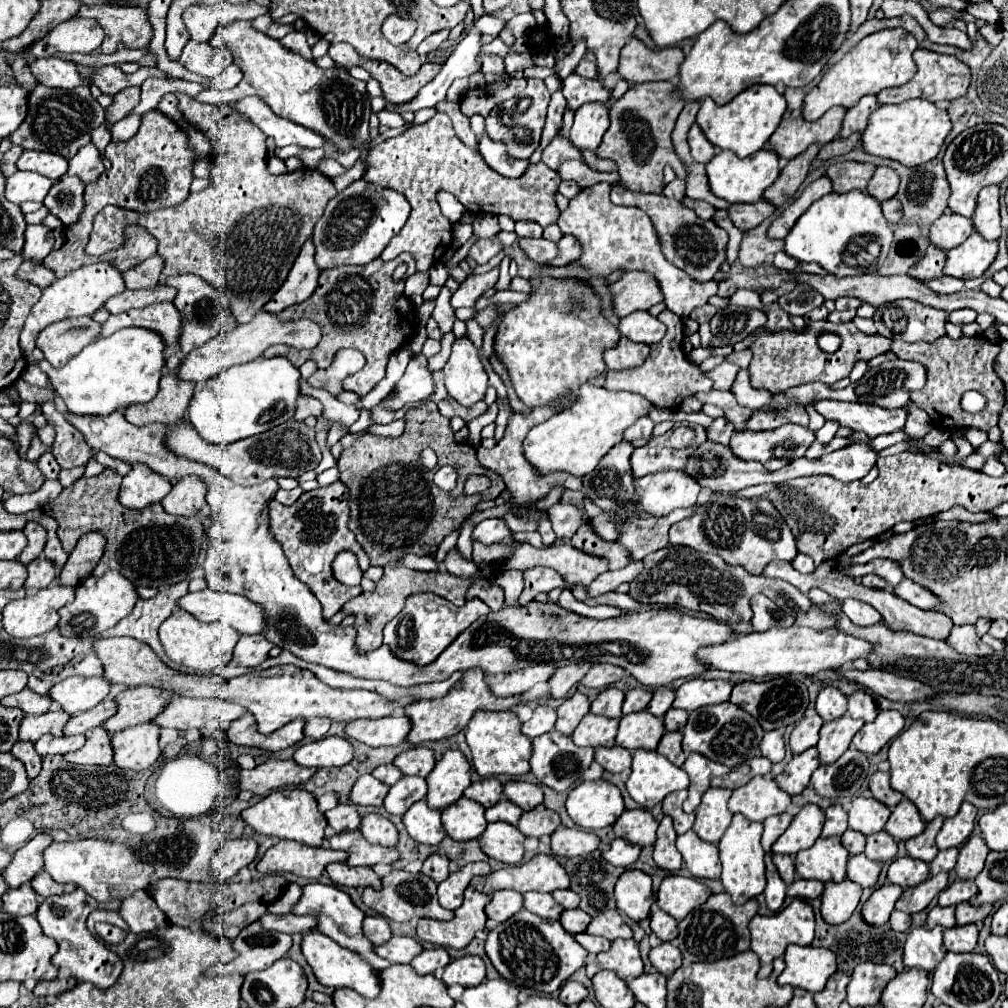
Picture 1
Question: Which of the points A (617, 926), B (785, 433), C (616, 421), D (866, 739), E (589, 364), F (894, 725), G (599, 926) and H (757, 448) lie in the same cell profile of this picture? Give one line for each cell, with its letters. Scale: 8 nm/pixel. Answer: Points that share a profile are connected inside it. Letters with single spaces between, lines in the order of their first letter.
A G
B H
C
D F
E

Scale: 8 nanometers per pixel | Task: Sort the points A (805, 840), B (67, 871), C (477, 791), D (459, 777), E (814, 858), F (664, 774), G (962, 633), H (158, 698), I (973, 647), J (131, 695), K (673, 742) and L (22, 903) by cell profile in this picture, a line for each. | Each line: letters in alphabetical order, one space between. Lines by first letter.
A
B
C
D
E
F
G I
H J
K
L

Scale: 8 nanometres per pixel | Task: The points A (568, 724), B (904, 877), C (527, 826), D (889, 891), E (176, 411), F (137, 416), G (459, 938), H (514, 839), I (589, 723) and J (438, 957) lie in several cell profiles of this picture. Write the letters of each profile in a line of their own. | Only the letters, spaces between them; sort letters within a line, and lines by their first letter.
A
B
C
D
E F
G
H
I
J

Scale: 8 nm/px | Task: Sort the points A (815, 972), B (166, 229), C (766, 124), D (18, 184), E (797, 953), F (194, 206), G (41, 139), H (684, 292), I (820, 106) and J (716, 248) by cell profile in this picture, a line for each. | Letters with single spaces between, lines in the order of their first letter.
A E
B F
C
D
G
H
I
J

